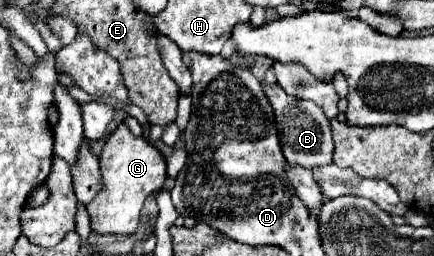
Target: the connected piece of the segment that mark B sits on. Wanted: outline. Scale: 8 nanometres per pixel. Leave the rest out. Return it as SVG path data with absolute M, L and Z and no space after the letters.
M262 83L262 89L264 89L264 95L268 97L272 111L274 111L276 127L280 133L280 145L282 145L282 153L284 153L286 161L290 165L300 165L304 169L330 165L332 153L334 153L330 121L320 111L320 107L316 107L312 101L304 101L304 99L296 99L296 97L288 95L280 85Z

